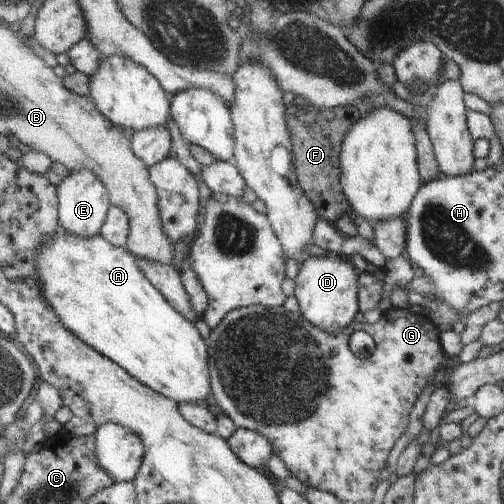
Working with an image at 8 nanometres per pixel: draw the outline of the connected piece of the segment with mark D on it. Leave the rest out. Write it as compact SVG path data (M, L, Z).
M327 253L323 256L308 257L299 264L299 272L294 279L295 293L299 312L306 321L316 325L318 328L332 334L338 334L345 326L359 318L359 304L357 297L357 273L354 265L338 253Z

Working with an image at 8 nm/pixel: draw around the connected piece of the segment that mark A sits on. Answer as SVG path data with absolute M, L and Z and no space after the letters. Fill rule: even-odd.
M58 226L55 230L55 236L50 237L35 256L35 269L39 274L39 287L44 300L52 307L54 314L58 315L60 322L75 334L80 340L83 340L89 347L92 347L98 354L115 362L120 368L123 368L128 374L137 378L148 388L155 390L162 396L169 398L177 405L179 402L200 402L206 400L211 394L211 384L209 379L209 356L207 355L207 346L204 344L198 329L181 314L172 308L163 294L145 277L145 274L137 265L137 258L125 247L119 247L108 242L100 233L91 237L80 238L75 234L69 233L64 227Z

